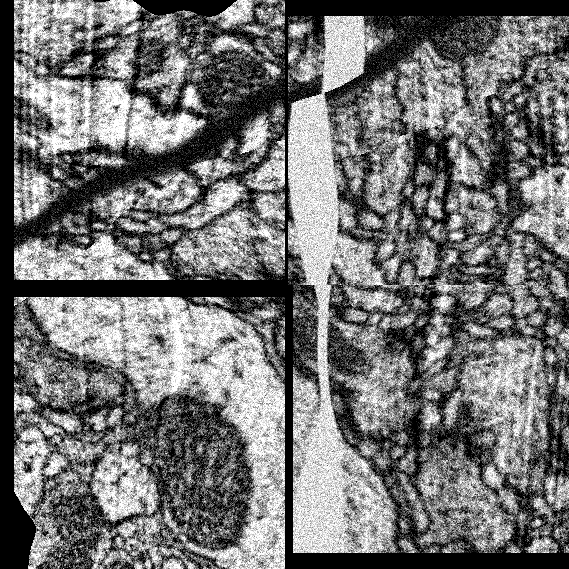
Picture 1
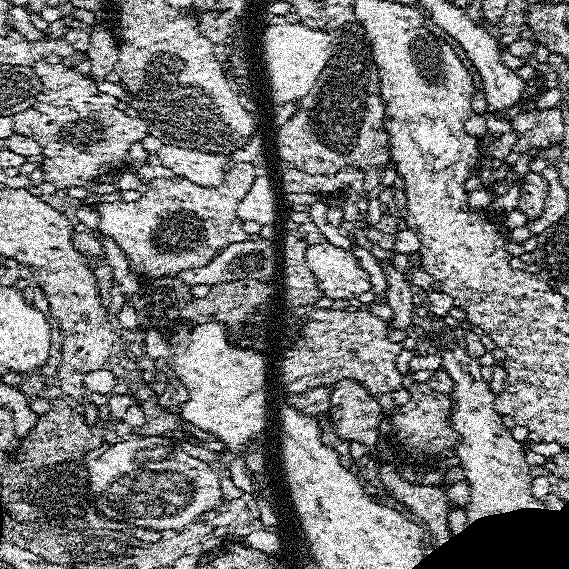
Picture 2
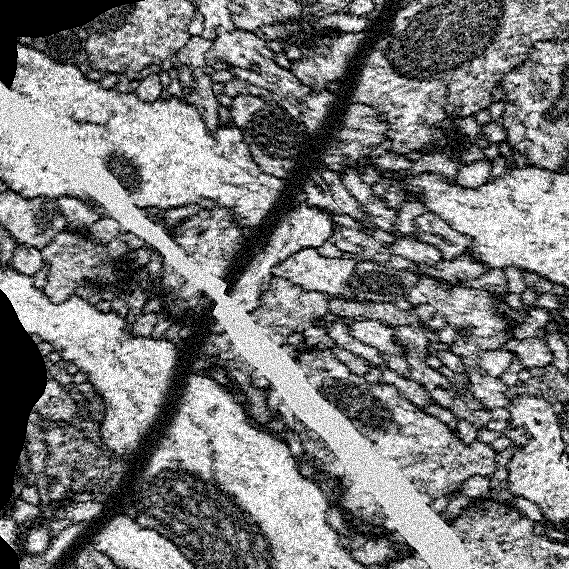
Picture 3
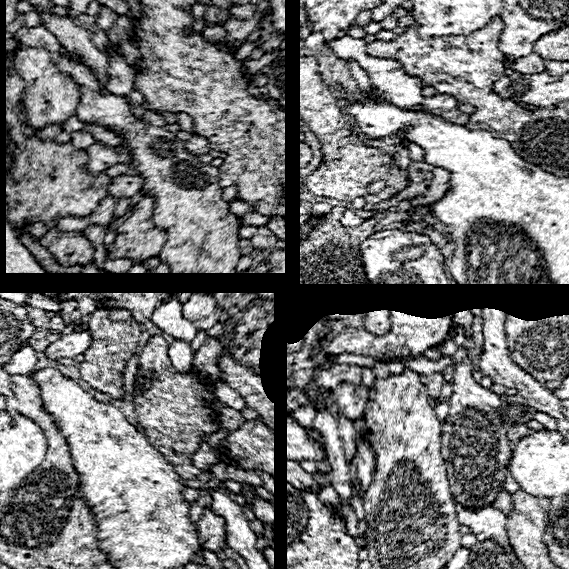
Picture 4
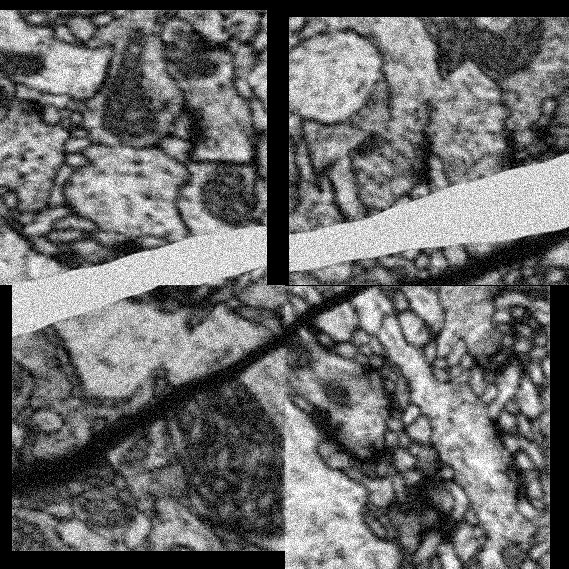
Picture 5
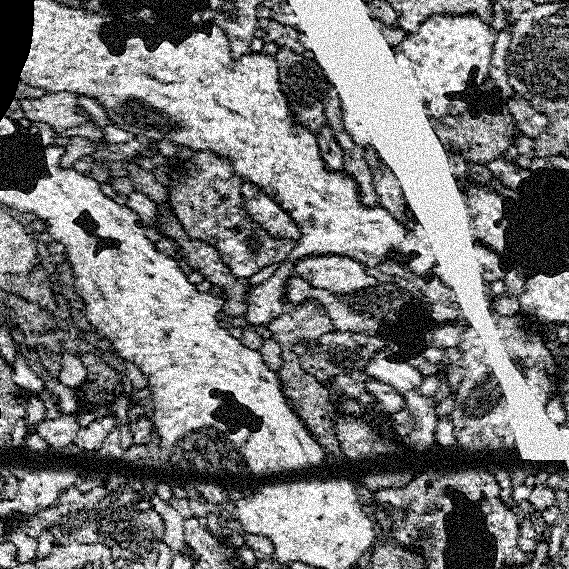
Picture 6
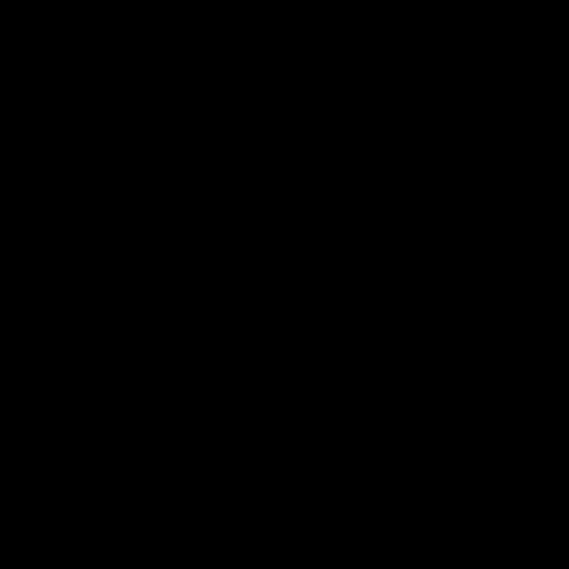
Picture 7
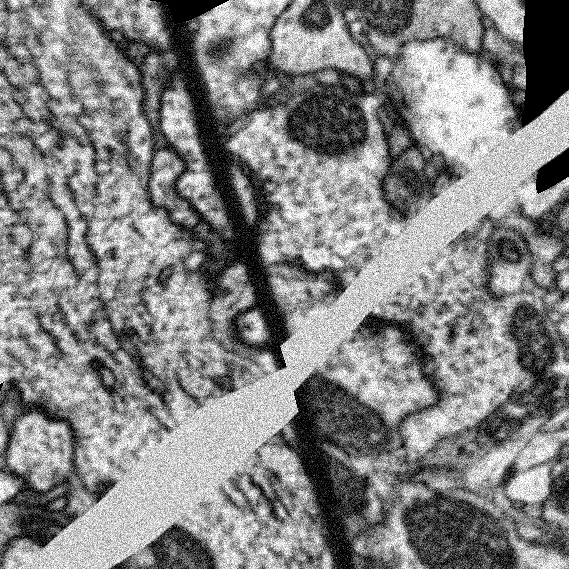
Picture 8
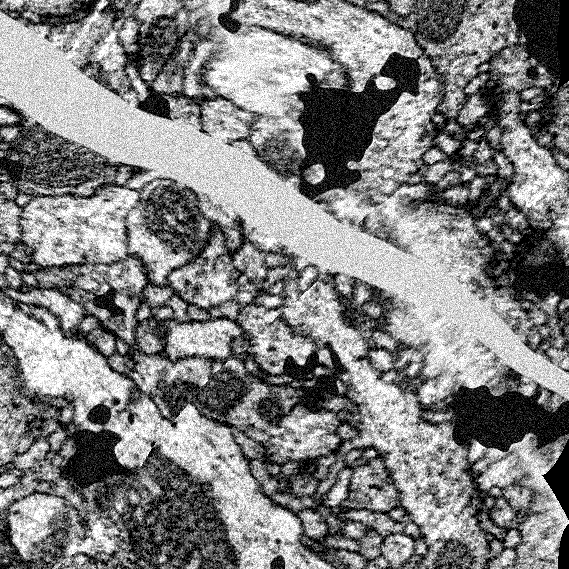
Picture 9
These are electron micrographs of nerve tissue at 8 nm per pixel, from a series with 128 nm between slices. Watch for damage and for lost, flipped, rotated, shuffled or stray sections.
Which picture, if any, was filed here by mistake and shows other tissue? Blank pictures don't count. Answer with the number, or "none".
8

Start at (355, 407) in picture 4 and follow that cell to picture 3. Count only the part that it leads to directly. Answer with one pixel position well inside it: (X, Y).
(151, 88)

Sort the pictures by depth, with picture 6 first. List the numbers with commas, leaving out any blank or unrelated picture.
6, 3, 1, 5, 9, 4, 2

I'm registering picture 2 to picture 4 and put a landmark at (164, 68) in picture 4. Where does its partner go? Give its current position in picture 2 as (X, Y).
(441, 249)

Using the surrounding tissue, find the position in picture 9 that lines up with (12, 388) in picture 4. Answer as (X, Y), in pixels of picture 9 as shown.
(260, 10)

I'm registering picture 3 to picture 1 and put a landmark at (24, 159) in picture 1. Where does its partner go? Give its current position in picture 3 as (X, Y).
(91, 232)

